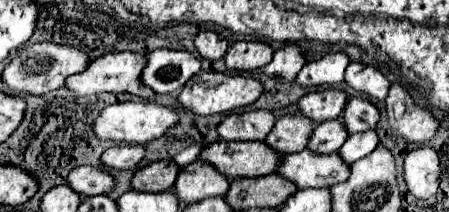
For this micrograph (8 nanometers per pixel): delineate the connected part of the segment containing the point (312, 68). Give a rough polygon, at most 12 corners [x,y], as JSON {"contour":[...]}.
{"contour":[[344,51],[328,53],[302,67],[302,87],[338,85],[350,59]]}

